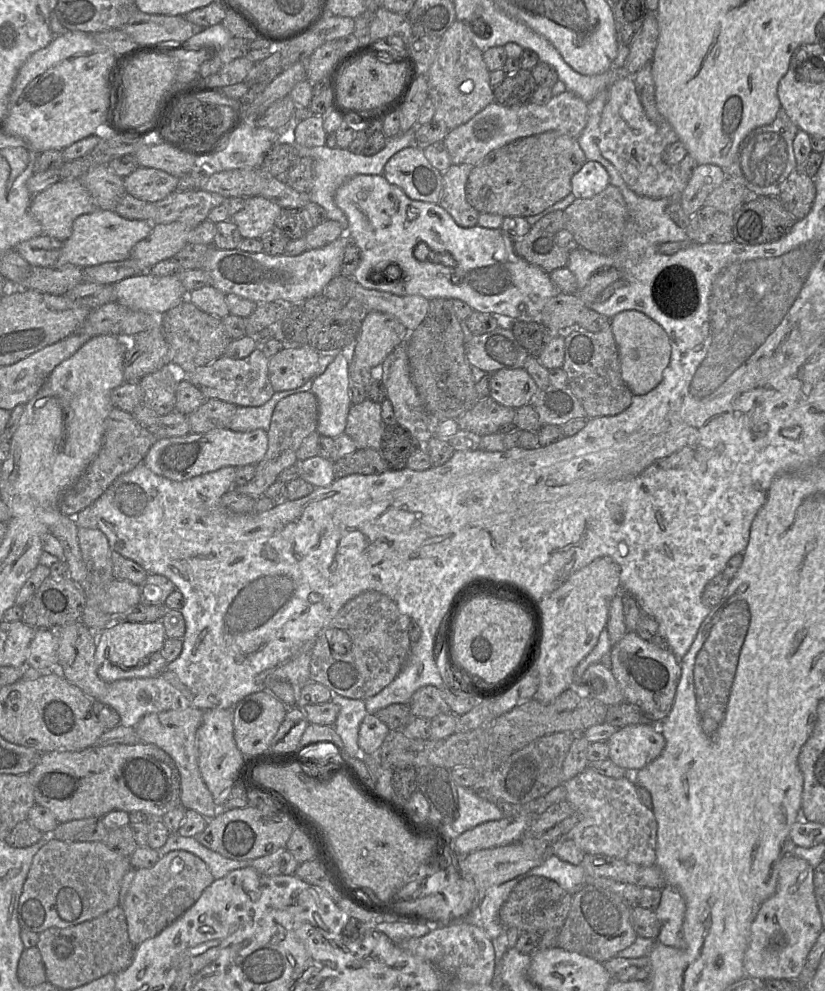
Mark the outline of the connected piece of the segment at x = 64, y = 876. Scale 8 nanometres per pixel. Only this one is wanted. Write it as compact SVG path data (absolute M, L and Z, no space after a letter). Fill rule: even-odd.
M50 839L34 855L18 904L21 930L41 933L48 928L67 928L93 920L119 905L125 874L131 869L128 857L110 849L104 842L64 842Z

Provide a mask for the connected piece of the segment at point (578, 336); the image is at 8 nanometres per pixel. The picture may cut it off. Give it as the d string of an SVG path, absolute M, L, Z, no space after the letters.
M576 327L563 334L565 354L562 369L567 375L569 388L582 404L587 418L617 415L627 409L631 404L633 394L621 376L618 348L611 327L599 332L589 332Z

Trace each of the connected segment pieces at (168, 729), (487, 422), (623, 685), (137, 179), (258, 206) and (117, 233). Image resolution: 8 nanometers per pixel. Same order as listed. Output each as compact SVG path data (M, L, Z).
M185 708L143 716L133 727L142 743L154 744L165 751L174 761L180 775L180 803L186 810L194 810L207 820L218 813L213 796L201 777L198 765L196 731L201 724L204 711Z
M489 396L480 398L473 408L461 415L457 420L460 430L473 432L484 437L499 433L499 429L513 424L516 409L502 406Z
M628 631L614 644L607 656L607 666L616 678L625 702L638 706L653 724L660 724L671 711L679 680L680 659L671 650L642 639Z
M140 166L123 179L126 193L150 203L174 192L178 182L178 177L165 171Z
M261 195L247 197L245 206L231 219L243 238L261 239L276 227L283 208Z
M97 208L74 220L70 237L63 241L58 263L70 263L85 268L125 260L130 257L135 244L147 237L152 228L153 224L148 220L126 219L114 210Z

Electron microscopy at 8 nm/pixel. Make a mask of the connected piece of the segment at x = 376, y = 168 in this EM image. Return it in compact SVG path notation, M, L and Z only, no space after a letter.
M414 129L406 132L400 132L394 137L389 137L385 146L376 154L364 155L355 154L348 148L340 148L338 146L330 148L326 145L317 147L297 146L297 152L300 157L311 157L314 160L314 185L309 192L310 201L319 204L326 211L326 217L338 221L345 232L348 226L348 219L345 213L335 203L336 190L348 179L359 174L383 174L385 164L391 156L398 151L414 144Z

